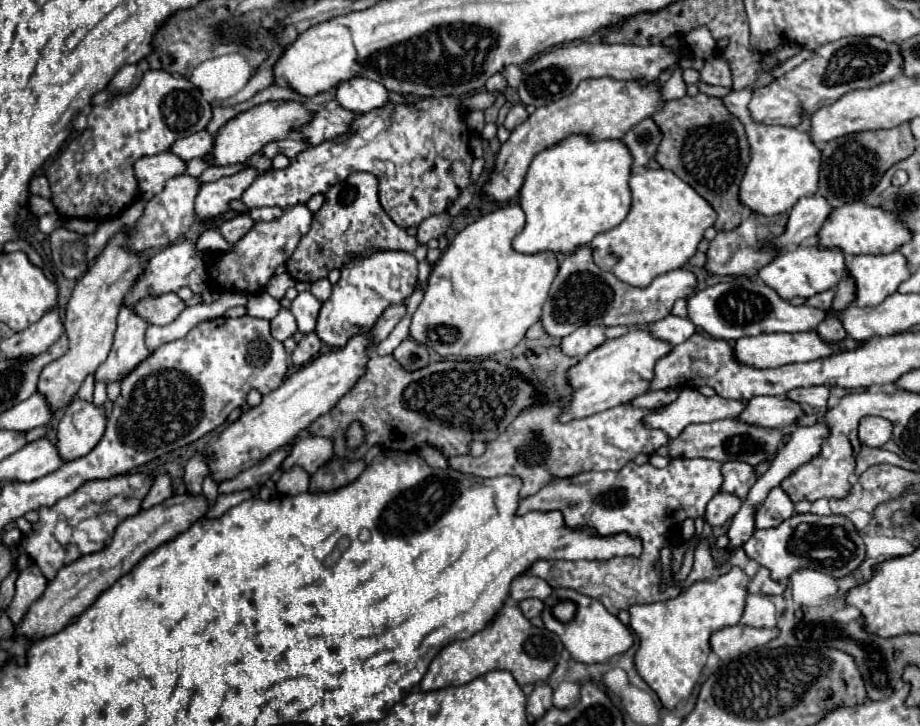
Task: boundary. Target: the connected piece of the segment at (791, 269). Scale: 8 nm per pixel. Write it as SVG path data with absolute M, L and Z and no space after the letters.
M809 246L809 248L793 248L787 252L781 252L771 264L759 270L759 278L769 288L775 288L775 292L783 300L791 300L795 296L811 298L819 292L833 288L841 280L843 272L845 272L845 254L839 252L839 248Z

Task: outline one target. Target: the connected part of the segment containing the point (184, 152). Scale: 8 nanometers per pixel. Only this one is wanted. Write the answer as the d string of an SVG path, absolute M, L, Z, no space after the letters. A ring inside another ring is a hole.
M201 130L197 134L191 134L187 138L181 138L173 144L171 152L177 154L183 160L191 160L191 158L199 158L199 156L207 156L213 150L215 138L213 134L209 134L207 130Z

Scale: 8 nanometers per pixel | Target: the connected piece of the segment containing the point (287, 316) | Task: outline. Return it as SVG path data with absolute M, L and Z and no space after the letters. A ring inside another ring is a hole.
M281 308L279 314L271 320L271 334L273 334L273 338L283 342L283 340L291 338L295 332L297 332L297 322L295 322L293 314L289 310Z

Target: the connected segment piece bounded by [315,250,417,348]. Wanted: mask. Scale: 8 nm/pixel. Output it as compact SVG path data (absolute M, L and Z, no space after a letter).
M377 250L363 258L351 258L341 268L341 280L333 286L331 298L323 302L315 332L331 346L341 348L353 334L369 330L383 310L395 302L403 302L413 294L417 282L417 258L411 252Z

